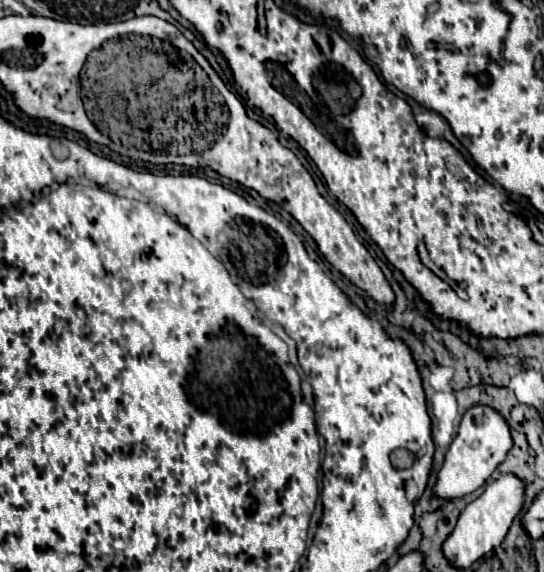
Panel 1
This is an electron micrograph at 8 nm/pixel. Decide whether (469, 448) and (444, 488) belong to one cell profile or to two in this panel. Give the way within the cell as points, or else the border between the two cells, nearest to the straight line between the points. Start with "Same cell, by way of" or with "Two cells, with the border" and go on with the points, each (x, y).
Same cell, by way of (470, 474)

